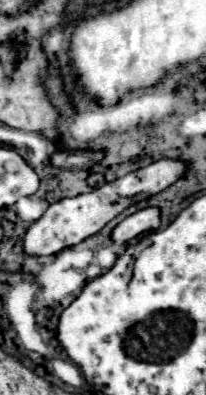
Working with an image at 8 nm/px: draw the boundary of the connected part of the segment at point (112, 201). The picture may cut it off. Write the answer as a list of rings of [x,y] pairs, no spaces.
[[[158,160],[146,168],[126,174],[124,178],[108,182],[88,194],[80,194],[74,198],[62,198],[62,200],[50,204],[50,208],[42,214],[42,218],[32,222],[32,226],[26,230],[26,234],[22,238],[24,254],[50,256],[50,254],[58,254],[64,248],[76,246],[78,242],[96,234],[104,224],[108,224],[114,216],[118,216],[128,206],[132,206],[140,200],[146,200],[146,198],[162,192],[170,184],[174,184],[184,174],[184,170],[186,170],[186,164],[180,160]]]

